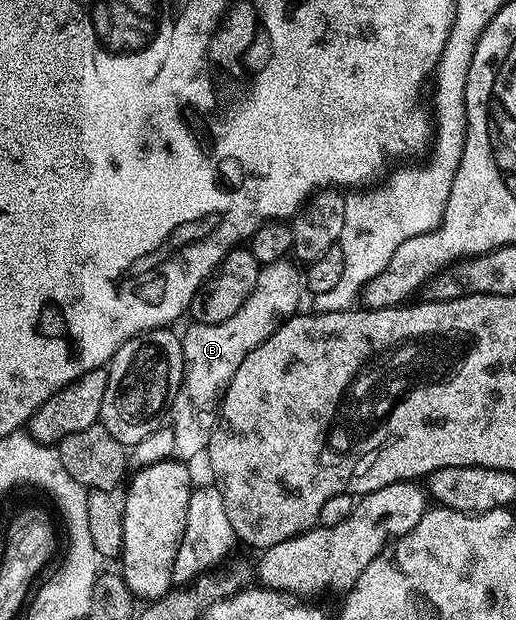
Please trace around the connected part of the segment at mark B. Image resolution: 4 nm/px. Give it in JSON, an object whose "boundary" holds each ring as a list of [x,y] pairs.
{"boundary":[[[289,259],[262,265],[255,291],[247,295],[247,303],[243,303],[243,307],[239,307],[231,319],[223,319],[223,323],[214,325],[190,324],[190,329],[181,337],[185,374],[179,391],[167,410],[167,420],[154,433],[132,446],[132,460],[134,457],[137,463],[148,463],[190,459],[189,457],[197,457],[200,453],[202,456],[208,450],[218,418],[214,410],[220,406],[225,389],[231,383],[239,363],[243,363],[249,352],[267,340],[288,317],[298,312],[297,304],[301,301],[301,293],[303,294],[303,273],[296,267],[298,268]]]}

